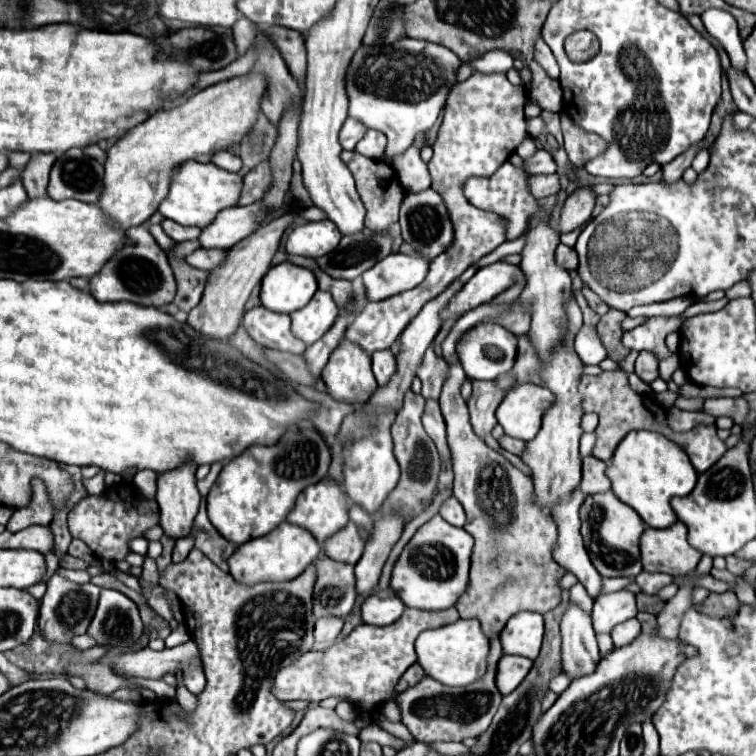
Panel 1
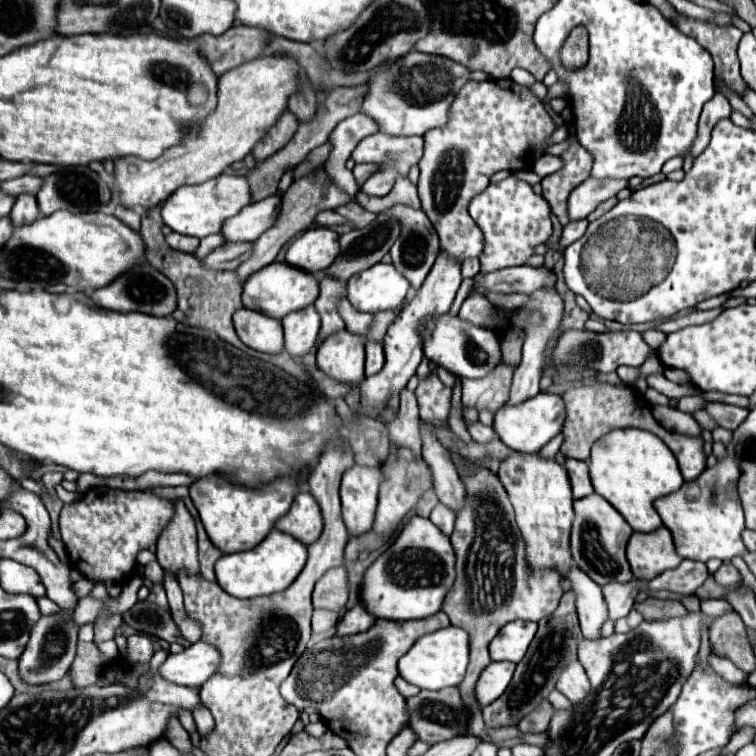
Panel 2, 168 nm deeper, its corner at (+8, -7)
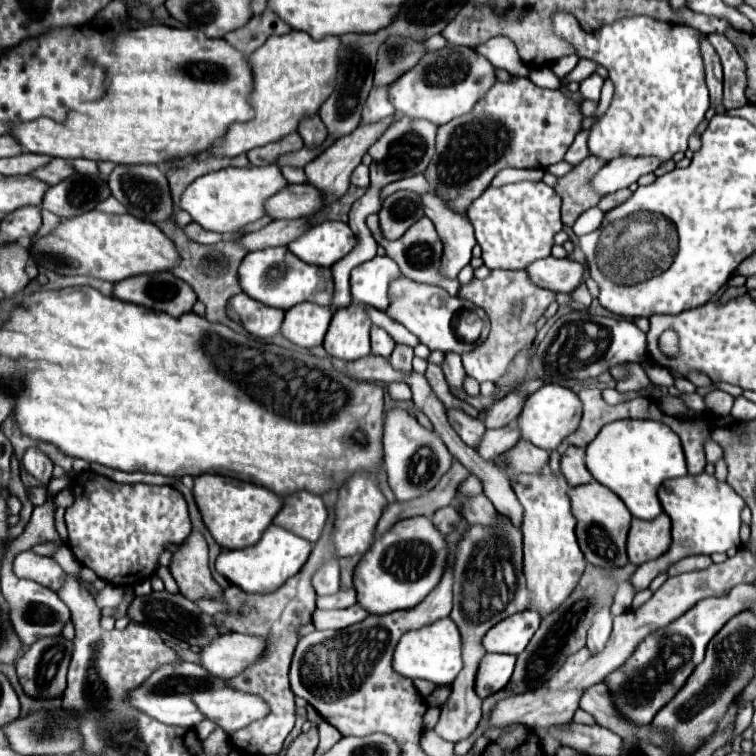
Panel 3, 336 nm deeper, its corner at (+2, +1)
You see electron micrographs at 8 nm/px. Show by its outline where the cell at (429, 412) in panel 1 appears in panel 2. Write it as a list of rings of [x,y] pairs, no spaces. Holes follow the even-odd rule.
[[[422,432],[422,456],[426,458],[430,470],[432,470],[432,478],[434,478],[434,492],[438,496],[438,500],[458,512],[458,508],[462,508],[464,502],[464,486],[462,480],[450,460],[450,452],[434,438],[434,434],[430,432]]]

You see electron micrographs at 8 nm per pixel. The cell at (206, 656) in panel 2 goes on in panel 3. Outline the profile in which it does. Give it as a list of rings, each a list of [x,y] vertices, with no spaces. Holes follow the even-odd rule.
[[[234,632],[214,638],[198,652],[200,666],[206,668],[208,674],[224,680],[232,678],[232,674],[240,674],[240,670],[256,662],[260,654],[264,654],[264,642],[260,642],[260,638]]]

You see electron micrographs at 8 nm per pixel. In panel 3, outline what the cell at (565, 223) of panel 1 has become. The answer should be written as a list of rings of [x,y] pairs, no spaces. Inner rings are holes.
[[[622,156],[608,162],[600,172],[596,172],[594,178],[590,180],[590,186],[598,196],[606,196],[620,188],[628,188],[642,174],[654,172],[660,164],[662,162],[656,158],[624,158]]]

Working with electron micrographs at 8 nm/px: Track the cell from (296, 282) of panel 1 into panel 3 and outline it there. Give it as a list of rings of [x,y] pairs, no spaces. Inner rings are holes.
[[[264,248],[258,252],[246,254],[244,262],[240,264],[238,276],[240,276],[242,290],[250,298],[272,308],[290,310],[300,302],[314,302],[314,304],[328,306],[328,298],[332,298],[332,272],[330,272],[330,292],[328,292],[326,270],[328,268],[302,262],[288,248]]]

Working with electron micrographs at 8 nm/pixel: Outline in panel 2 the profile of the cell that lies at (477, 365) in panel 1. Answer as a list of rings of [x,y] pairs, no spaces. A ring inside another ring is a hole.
[[[450,312],[444,316],[430,316],[424,318],[422,326],[418,328],[418,334],[422,338],[422,350],[424,356],[428,356],[430,362],[434,362],[436,366],[446,368],[448,372],[456,374],[456,376],[466,376],[466,378],[482,378],[488,372],[492,372],[502,354],[500,354],[500,344],[496,340],[496,334],[480,328],[472,322],[460,320],[458,316],[452,316]]]

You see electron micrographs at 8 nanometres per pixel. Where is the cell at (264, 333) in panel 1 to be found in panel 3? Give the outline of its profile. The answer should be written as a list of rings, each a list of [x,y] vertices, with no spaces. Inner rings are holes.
[[[236,294],[230,302],[228,302],[228,316],[242,324],[252,336],[262,338],[262,340],[270,340],[280,332],[282,320],[284,320],[284,310],[278,308],[270,308],[264,306],[256,300],[252,300],[250,296]]]

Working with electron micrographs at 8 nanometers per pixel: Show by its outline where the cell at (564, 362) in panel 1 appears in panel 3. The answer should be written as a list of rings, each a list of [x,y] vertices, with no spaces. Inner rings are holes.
[[[546,466],[540,474],[518,474],[512,480],[512,488],[524,508],[524,576],[528,590],[532,590],[532,608],[540,614],[550,614],[550,610],[556,610],[568,598],[586,568],[574,534],[576,518],[570,510],[570,486],[560,472],[554,474]]]

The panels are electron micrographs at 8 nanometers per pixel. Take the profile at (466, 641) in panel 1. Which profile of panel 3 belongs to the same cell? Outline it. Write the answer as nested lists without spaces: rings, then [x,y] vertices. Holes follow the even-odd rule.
[[[442,618],[420,630],[404,634],[394,652],[394,670],[406,678],[424,678],[434,684],[450,684],[462,670],[462,638],[452,618]]]

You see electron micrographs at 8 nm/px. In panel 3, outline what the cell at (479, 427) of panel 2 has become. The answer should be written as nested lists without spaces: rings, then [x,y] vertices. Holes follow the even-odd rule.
[[[446,354],[446,360],[442,364],[442,370],[444,370],[444,376],[446,376],[446,382],[448,386],[452,388],[458,388],[462,390],[462,382],[466,378],[466,372],[462,368],[462,360],[458,354]]]

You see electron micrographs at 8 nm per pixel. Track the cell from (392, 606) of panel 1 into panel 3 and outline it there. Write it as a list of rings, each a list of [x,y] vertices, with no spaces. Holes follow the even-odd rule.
[[[354,604],[344,610],[316,610],[312,622],[318,630],[342,630],[362,622],[366,616],[368,612],[360,604]]]

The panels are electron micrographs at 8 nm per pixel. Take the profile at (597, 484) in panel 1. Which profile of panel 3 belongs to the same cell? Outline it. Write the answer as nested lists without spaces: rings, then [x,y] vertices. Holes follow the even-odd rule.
[[[568,446],[568,450],[562,454],[560,472],[566,476],[570,486],[582,486],[594,480],[586,468],[586,450],[576,446]]]

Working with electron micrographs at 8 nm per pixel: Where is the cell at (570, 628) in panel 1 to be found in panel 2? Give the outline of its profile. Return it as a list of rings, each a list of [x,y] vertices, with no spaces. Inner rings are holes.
[[[578,660],[570,662],[560,678],[556,688],[570,700],[570,702],[582,702],[582,698],[586,698],[586,694],[590,692],[590,682],[586,678],[586,672],[582,668],[582,664]]]

